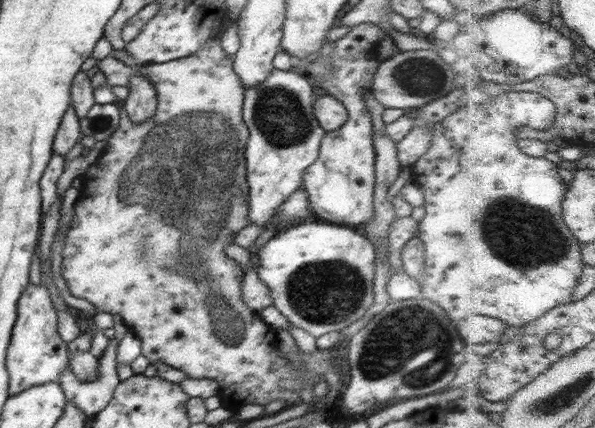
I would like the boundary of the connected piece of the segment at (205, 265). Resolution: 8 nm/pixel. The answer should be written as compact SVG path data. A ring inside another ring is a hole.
M226 17L223 23L224 25L221 28L216 29L212 39L205 46L202 46L197 53L189 57L182 57L165 63L157 62L135 69L109 55L99 60L98 68L105 74L107 84L112 86L128 86L131 75L135 75L139 71L145 77L149 77L149 81L153 81L153 87L157 91L157 112L154 117L143 121L141 125L135 125L124 109L121 109L119 127L115 130L114 135L107 139L108 145L105 152L81 174L83 183L81 183L79 197L74 207L73 225L68 229L65 243L63 243L63 251L61 251L61 255L63 255L61 275L63 275L71 295L93 304L97 308L96 313L106 311L112 315L121 315L128 329L133 330L141 340L141 354L147 357L150 363L165 362L175 369L187 373L187 378L207 378L217 381L220 385L221 406L238 410L244 405L253 405L253 403L255 405L267 405L271 401L285 401L289 405L289 403L295 403L301 399L303 387L311 385L311 387L317 388L319 379L327 380L329 376L340 374L340 372L329 351L321 348L310 352L309 355L301 353L299 366L289 362L277 344L276 329L263 322L259 315L260 312L252 310L243 301L241 284L243 284L244 271L237 261L227 257L224 253L225 247L234 242L235 233L247 227L251 221L246 216L246 213L249 213L249 208L245 148L250 133L242 117L244 89L241 85L241 79L233 71L233 56L225 53L220 45L220 37L230 27L232 21ZM229 141L233 141L233 149L217 149L217 145L229 145ZM207 157L225 157L225 161L209 161Z

